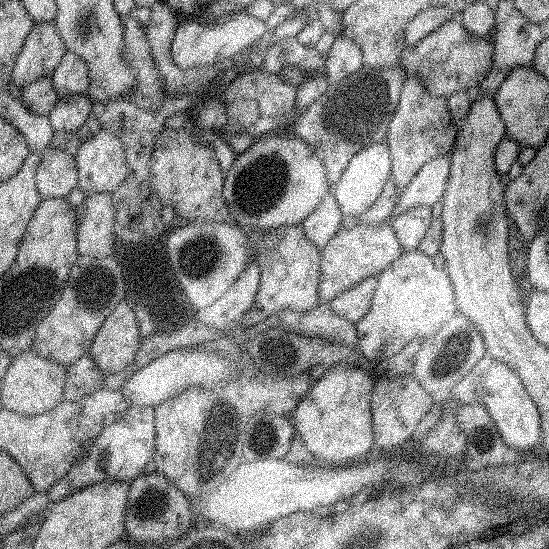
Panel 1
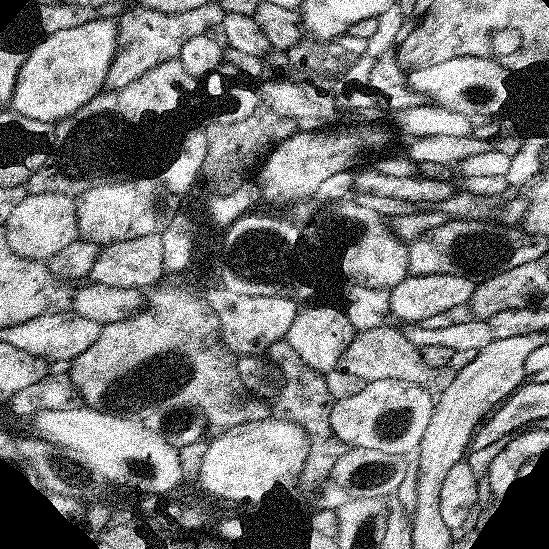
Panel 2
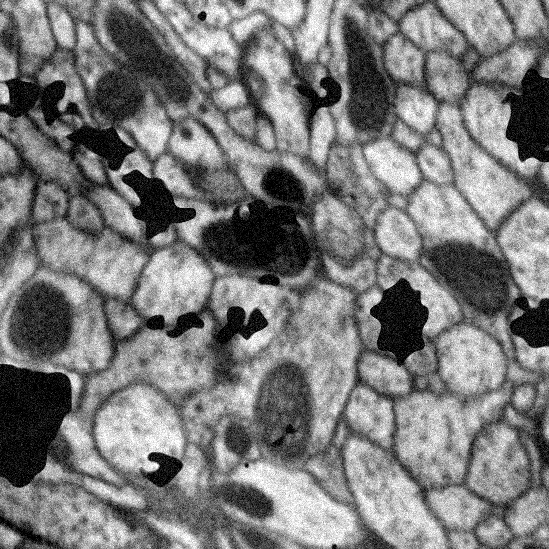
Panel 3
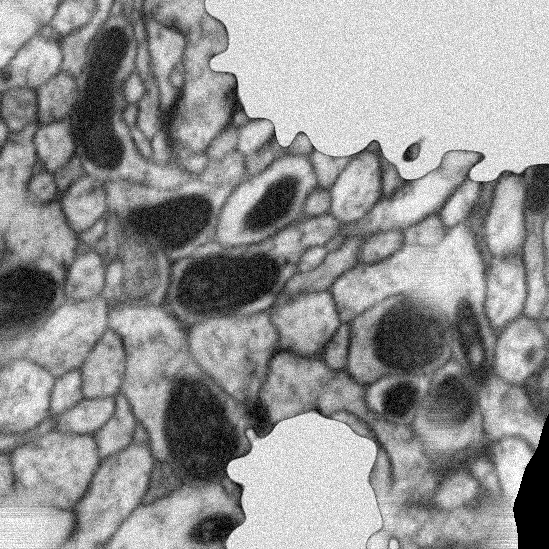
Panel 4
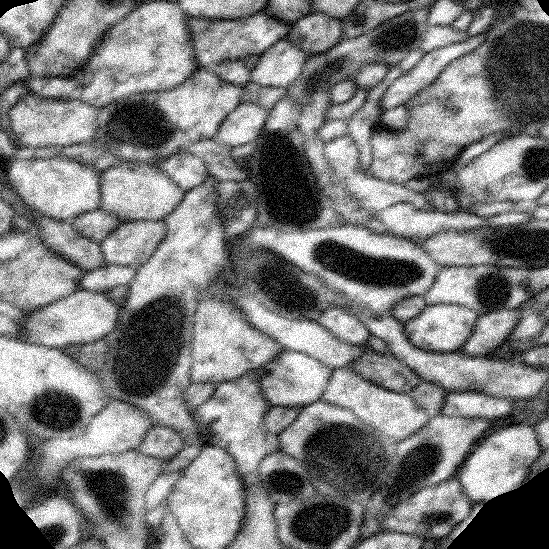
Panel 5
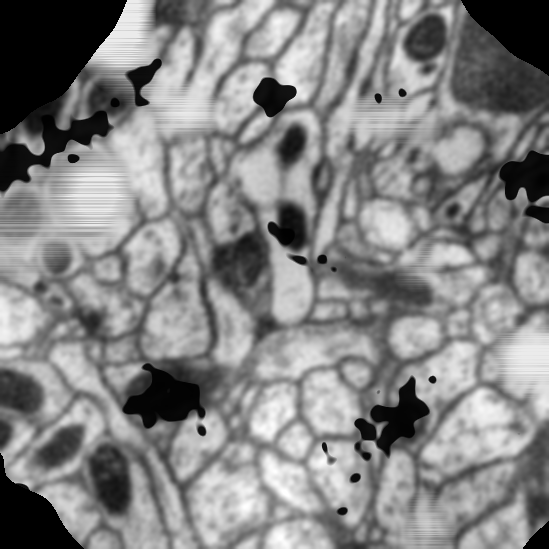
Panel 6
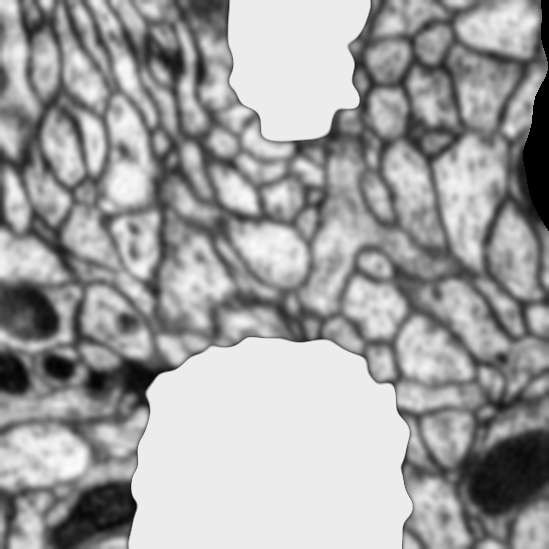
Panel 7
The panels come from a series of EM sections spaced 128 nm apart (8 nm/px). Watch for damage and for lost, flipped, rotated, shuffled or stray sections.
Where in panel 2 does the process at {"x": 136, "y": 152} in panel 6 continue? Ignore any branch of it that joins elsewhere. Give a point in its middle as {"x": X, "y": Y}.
{"x": 384, "y": 355}

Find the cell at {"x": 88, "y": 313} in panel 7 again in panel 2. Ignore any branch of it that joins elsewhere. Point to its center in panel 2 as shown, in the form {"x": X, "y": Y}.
{"x": 322, "y": 336}

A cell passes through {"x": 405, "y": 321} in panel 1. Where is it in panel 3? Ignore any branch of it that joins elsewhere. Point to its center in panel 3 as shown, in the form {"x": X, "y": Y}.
{"x": 43, "y": 323}

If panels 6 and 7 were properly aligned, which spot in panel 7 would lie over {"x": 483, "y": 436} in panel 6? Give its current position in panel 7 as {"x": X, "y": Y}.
{"x": 478, "y": 195}

